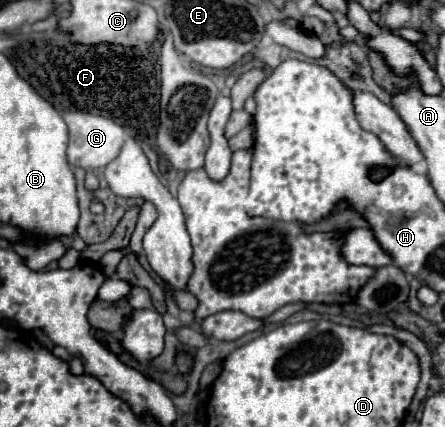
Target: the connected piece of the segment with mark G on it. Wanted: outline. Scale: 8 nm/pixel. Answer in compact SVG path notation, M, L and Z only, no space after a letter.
M66 112L64 120L68 124L68 134L70 134L68 162L72 166L80 166L84 170L94 170L94 168L104 168L114 158L118 158L122 144L126 142L126 134L124 134L122 126L114 124L110 118L94 116L88 112Z

